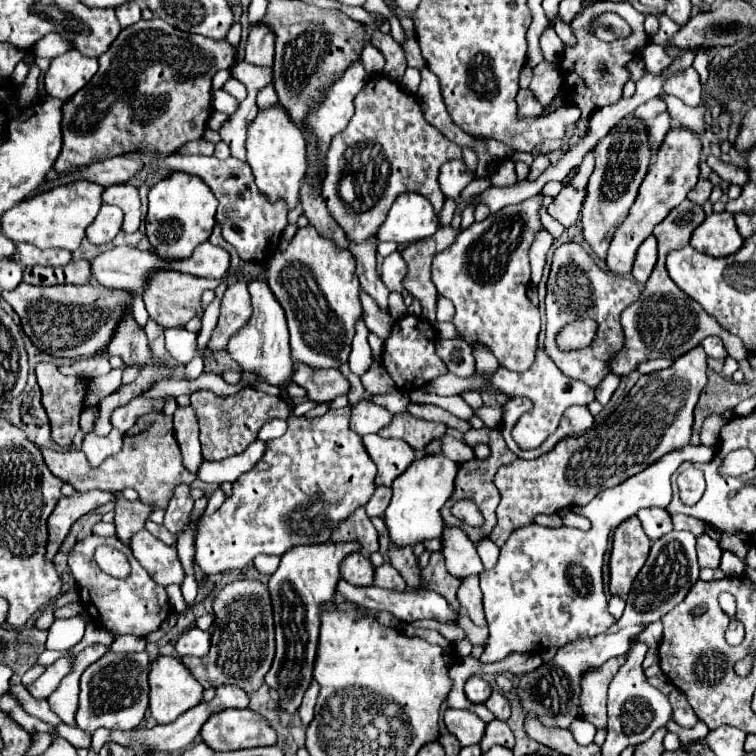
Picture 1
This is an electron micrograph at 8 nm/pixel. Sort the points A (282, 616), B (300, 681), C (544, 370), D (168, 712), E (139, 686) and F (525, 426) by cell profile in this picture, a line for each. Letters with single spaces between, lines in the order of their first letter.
A B
C F
D
E

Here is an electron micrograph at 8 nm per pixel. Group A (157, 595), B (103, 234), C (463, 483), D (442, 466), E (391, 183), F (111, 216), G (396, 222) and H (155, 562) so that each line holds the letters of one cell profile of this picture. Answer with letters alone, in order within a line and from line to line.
A
B F
C
D
E
G
H

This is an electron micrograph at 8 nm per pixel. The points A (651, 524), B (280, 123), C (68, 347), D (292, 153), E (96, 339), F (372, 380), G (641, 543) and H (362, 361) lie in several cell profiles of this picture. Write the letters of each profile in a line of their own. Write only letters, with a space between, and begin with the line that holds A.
A
B D
C E
F
G
H

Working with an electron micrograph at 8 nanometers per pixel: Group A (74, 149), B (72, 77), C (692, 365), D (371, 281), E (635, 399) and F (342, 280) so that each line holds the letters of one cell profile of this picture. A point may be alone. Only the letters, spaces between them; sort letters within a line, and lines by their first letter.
A
B
C E
D
F

